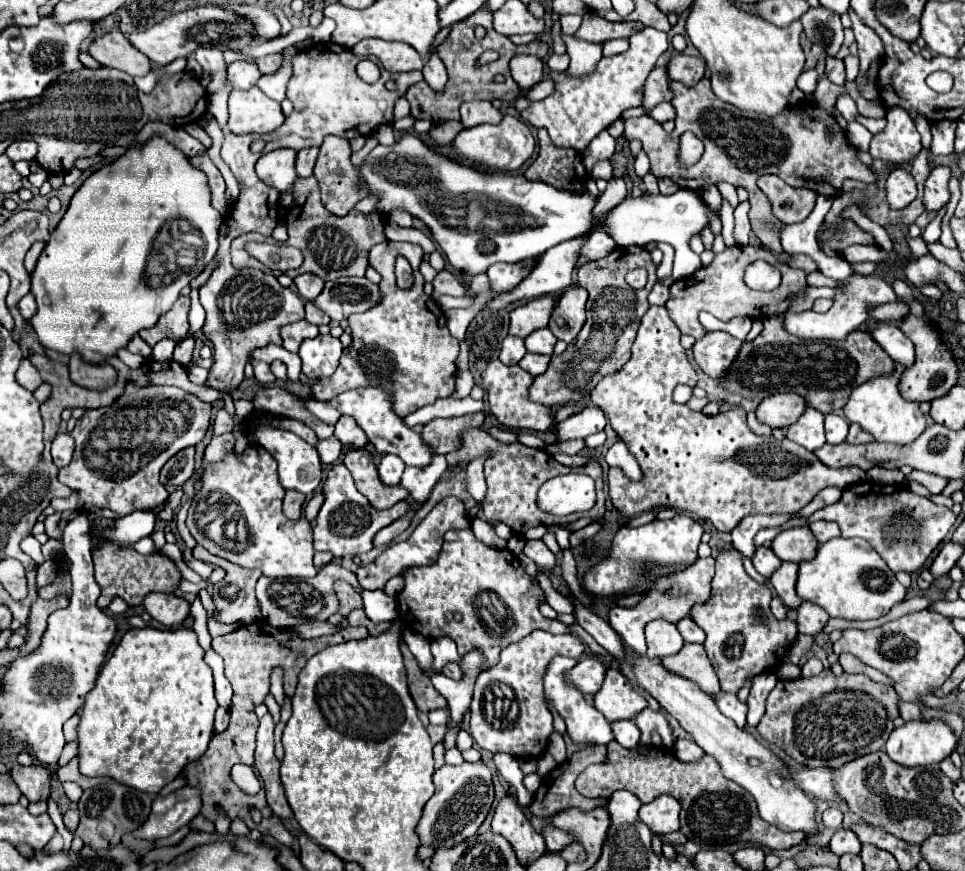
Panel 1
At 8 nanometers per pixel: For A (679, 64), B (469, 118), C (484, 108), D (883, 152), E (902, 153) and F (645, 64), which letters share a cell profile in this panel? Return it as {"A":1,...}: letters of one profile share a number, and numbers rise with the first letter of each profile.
{"A":1,"B":2,"C":2,"D":3,"E":3,"F":4}

